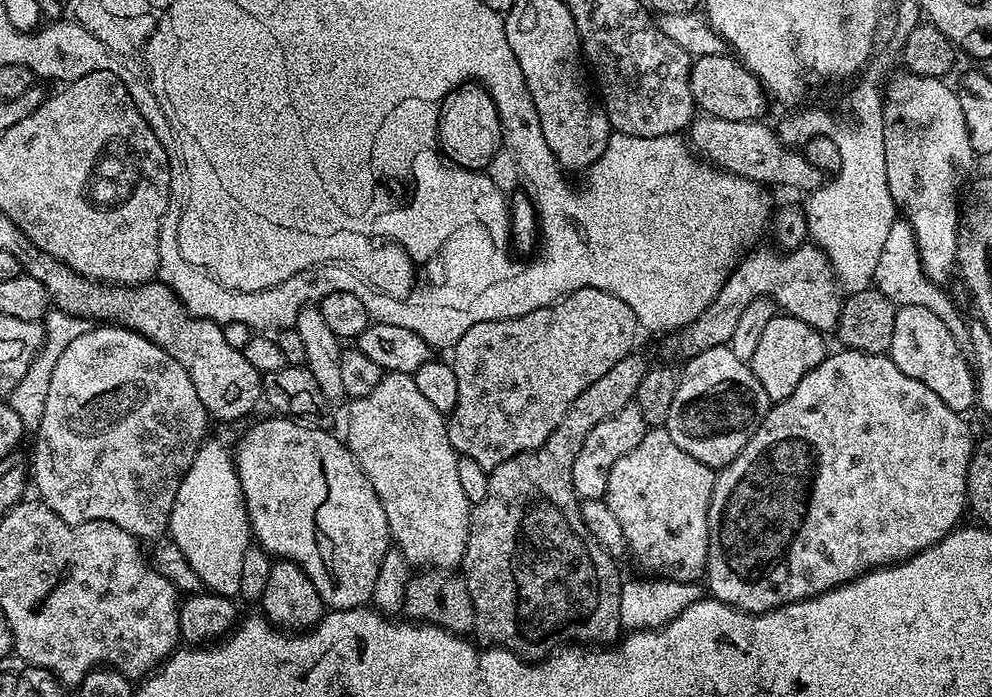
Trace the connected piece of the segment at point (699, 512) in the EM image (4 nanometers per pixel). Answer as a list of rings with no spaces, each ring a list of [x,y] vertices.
[[[664,426],[649,427],[642,442],[638,442],[630,454],[622,454],[622,458],[614,462],[606,499],[622,526],[622,534],[628,543],[627,551],[630,556],[632,552],[638,567],[648,571],[645,573],[666,580],[693,582],[705,575],[708,566],[708,511],[715,481],[716,472],[698,462],[698,458],[690,458],[690,454],[686,454],[686,450],[682,450],[682,446],[670,438]]]

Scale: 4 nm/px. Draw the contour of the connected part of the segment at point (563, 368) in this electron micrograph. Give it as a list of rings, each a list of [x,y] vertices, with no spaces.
[[[593,288],[570,292],[555,304],[521,317],[482,321],[470,326],[450,352],[454,378],[458,378],[458,402],[446,419],[448,437],[457,457],[474,458],[478,466],[491,470],[518,454],[541,448],[546,438],[554,434],[558,422],[566,418],[574,398],[633,352],[637,347],[636,332],[640,331],[634,310],[630,310],[622,298]]]

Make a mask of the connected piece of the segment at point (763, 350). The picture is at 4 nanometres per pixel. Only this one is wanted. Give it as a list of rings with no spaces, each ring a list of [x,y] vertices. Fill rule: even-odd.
[[[775,315],[765,322],[764,329],[752,348],[752,360],[750,359],[754,378],[762,382],[762,390],[766,390],[769,401],[772,402],[790,398],[790,394],[794,394],[794,389],[798,387],[798,382],[802,382],[802,378],[806,378],[814,366],[821,364],[826,355],[825,333],[793,316]]]

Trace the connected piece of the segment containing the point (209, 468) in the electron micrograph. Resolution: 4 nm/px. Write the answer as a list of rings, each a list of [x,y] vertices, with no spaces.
[[[205,439],[200,445],[194,462],[190,462],[190,470],[186,470],[178,486],[168,532],[207,591],[217,596],[235,597],[240,591],[242,558],[246,558],[246,550],[254,540],[252,523],[248,520],[233,453],[226,445],[212,439]]]

